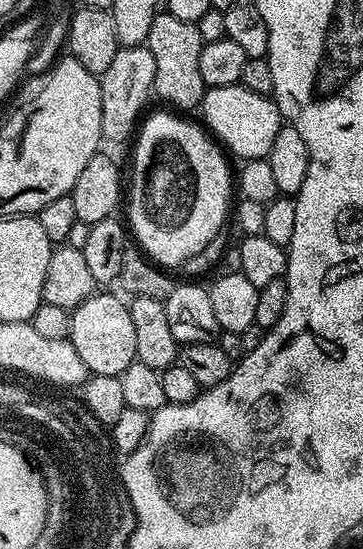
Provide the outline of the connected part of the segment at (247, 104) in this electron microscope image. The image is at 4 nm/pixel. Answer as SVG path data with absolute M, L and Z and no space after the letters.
M240 85L225 88L210 87L203 95L202 110L203 118L207 121L206 129L228 151L231 149L239 160L266 158L269 148L273 148L273 140L277 136L277 132L285 124L274 97L249 92L249 88Z

